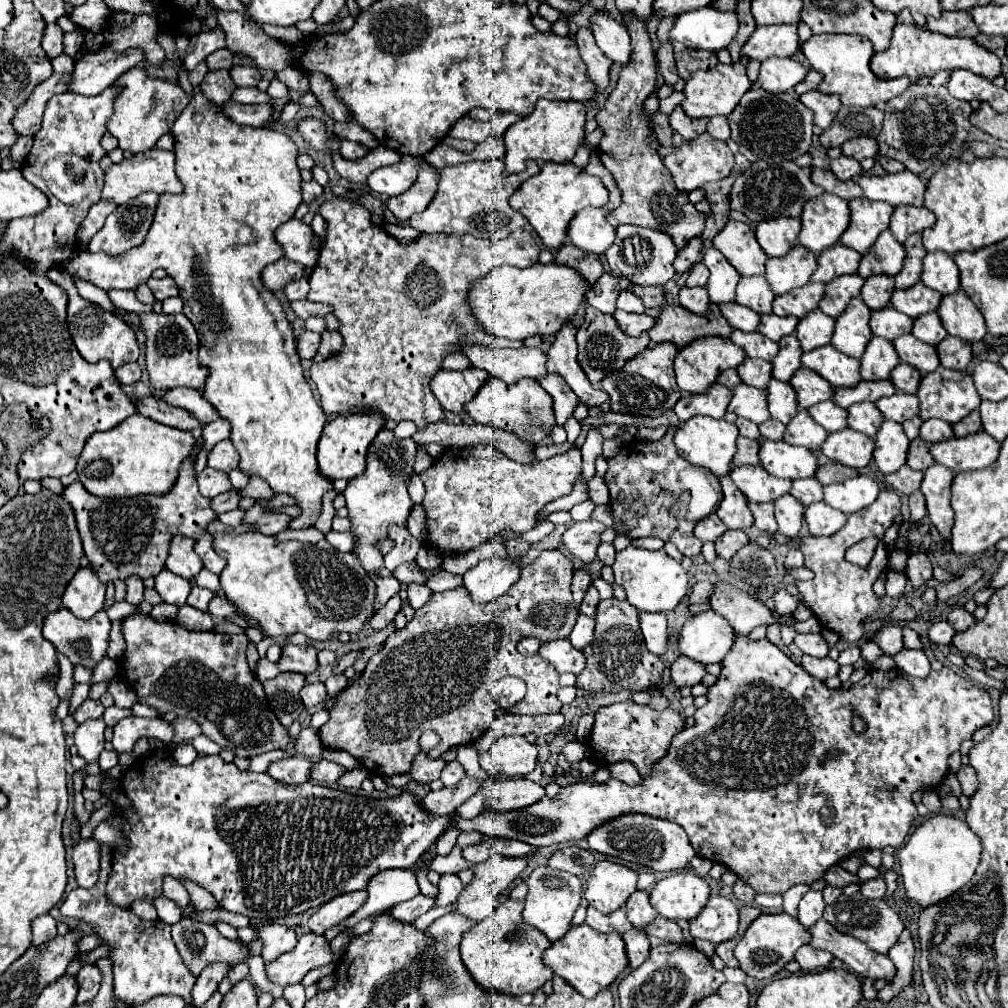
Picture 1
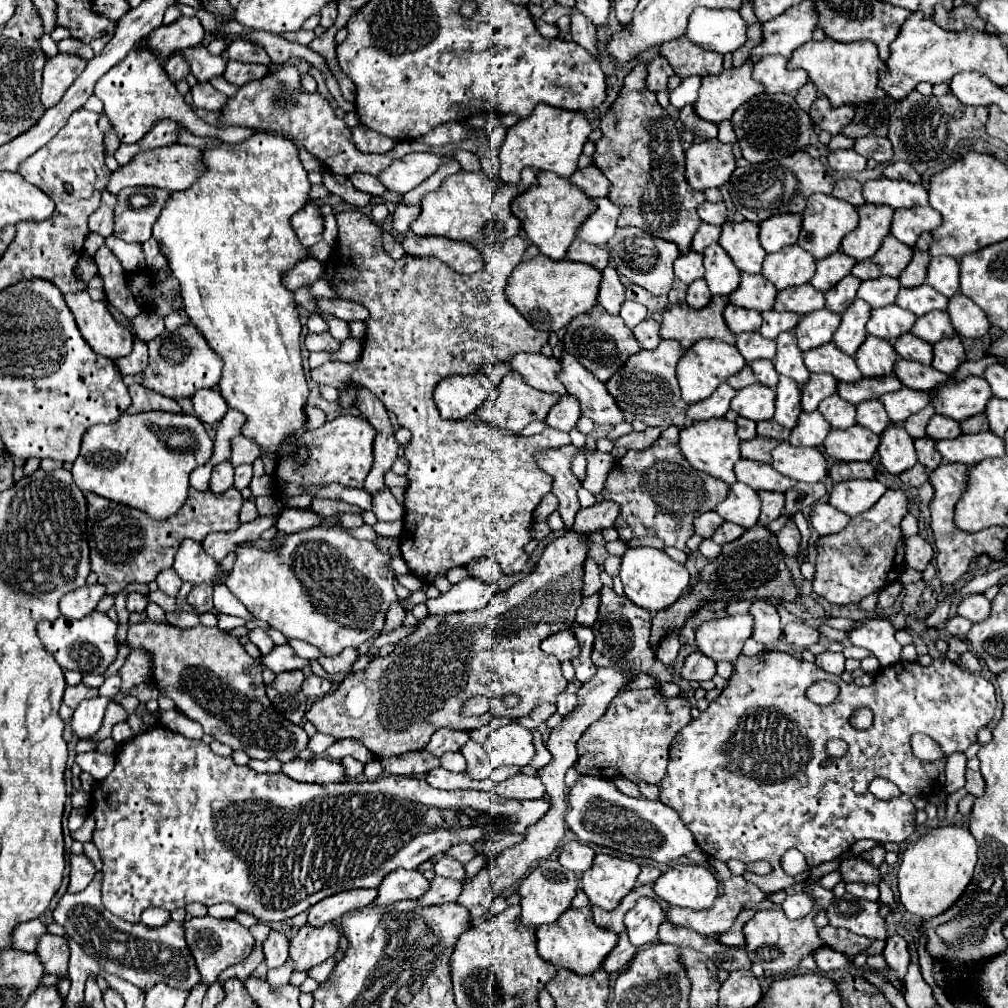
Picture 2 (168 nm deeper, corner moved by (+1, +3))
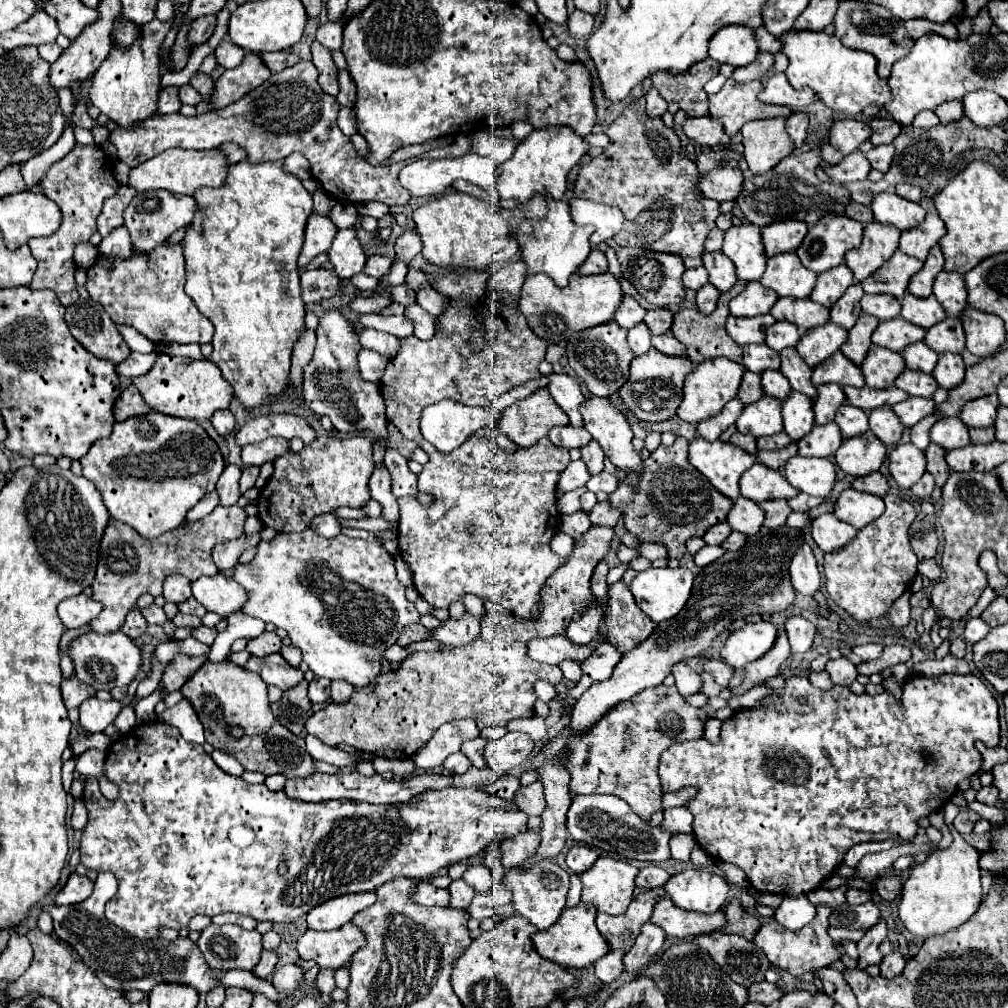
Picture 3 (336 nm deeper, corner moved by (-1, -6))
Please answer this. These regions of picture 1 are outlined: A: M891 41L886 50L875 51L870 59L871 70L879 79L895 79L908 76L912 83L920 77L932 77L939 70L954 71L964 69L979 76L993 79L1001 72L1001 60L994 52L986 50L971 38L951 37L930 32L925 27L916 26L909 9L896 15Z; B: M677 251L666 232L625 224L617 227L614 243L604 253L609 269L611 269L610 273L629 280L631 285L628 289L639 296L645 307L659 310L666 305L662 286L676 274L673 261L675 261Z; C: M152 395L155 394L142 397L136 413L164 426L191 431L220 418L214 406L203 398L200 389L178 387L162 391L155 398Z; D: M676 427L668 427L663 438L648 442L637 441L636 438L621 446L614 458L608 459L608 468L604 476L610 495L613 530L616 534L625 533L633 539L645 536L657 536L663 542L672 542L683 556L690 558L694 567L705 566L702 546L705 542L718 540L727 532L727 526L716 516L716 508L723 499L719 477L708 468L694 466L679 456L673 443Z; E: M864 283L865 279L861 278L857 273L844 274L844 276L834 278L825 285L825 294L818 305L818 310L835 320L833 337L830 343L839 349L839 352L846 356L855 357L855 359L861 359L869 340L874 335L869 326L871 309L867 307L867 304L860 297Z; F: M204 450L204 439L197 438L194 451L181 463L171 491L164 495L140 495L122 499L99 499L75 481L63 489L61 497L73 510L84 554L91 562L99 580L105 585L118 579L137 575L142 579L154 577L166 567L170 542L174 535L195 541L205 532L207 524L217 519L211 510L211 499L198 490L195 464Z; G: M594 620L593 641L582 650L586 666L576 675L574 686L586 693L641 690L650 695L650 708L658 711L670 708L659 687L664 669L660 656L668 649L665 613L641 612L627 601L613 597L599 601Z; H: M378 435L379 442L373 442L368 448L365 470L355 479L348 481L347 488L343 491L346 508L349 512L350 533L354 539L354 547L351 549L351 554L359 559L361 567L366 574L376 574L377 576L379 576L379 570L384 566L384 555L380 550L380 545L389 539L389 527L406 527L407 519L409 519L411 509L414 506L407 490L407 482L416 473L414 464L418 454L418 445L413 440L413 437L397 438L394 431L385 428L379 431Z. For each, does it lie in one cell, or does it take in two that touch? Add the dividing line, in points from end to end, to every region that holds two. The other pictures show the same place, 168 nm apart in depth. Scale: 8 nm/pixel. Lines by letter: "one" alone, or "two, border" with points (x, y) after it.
A: one
B: two, border (631, 284), (633, 282), (637, 284), (658, 284), (661, 287)
C: two, border (158, 396), (171, 405), (186, 409), (200, 424)
D: two, border (715, 513), (710, 513), (701, 519), (693, 528), (693, 533), (703, 543)
E: two, border (859, 297), (853, 298), (844, 310), (833, 318)
F: one
G: two, border (639, 611), (637, 616), (643, 643), (649, 651), (652, 651), (659, 657)
H: one

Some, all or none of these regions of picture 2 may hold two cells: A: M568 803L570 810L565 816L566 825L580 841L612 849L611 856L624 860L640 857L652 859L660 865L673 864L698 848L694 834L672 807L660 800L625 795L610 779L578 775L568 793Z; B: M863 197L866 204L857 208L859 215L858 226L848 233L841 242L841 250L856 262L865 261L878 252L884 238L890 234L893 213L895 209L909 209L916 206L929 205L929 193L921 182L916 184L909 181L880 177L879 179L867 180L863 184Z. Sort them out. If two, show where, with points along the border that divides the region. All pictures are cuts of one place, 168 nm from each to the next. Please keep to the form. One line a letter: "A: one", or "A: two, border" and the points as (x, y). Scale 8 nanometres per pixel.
A: one
B: two, border (867, 202), (885, 204), (893, 210)

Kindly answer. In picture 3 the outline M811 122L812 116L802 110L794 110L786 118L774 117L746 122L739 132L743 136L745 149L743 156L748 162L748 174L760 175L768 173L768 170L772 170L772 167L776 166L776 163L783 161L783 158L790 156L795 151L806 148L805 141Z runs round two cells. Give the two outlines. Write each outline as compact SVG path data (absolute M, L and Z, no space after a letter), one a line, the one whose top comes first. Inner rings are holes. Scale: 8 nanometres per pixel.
M802 110L793 111L786 117L787 131L795 143L795 151L801 151L806 148L806 137L809 133L809 125L812 122L812 116Z
M786 118L750 120L739 132L743 136L743 156L748 162L750 175L768 173L776 163L795 152L795 143L787 131Z

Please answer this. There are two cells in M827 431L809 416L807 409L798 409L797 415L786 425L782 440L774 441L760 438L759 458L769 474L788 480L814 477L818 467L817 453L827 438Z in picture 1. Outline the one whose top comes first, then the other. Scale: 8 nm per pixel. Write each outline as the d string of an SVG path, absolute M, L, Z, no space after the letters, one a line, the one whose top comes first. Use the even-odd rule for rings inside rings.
M798 409L797 415L786 425L782 440L790 446L803 446L813 453L819 453L827 435L825 428L809 416L807 409Z
M760 438L760 466L769 474L788 480L814 477L818 467L817 453L803 446L790 446L784 440Z

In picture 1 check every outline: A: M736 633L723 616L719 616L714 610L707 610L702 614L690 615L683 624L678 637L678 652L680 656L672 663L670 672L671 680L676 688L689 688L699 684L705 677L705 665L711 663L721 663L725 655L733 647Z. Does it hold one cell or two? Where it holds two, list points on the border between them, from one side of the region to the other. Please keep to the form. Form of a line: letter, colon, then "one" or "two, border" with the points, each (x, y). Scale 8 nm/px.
A: two, border (680, 655), (682, 654), (699, 661), (704, 665)

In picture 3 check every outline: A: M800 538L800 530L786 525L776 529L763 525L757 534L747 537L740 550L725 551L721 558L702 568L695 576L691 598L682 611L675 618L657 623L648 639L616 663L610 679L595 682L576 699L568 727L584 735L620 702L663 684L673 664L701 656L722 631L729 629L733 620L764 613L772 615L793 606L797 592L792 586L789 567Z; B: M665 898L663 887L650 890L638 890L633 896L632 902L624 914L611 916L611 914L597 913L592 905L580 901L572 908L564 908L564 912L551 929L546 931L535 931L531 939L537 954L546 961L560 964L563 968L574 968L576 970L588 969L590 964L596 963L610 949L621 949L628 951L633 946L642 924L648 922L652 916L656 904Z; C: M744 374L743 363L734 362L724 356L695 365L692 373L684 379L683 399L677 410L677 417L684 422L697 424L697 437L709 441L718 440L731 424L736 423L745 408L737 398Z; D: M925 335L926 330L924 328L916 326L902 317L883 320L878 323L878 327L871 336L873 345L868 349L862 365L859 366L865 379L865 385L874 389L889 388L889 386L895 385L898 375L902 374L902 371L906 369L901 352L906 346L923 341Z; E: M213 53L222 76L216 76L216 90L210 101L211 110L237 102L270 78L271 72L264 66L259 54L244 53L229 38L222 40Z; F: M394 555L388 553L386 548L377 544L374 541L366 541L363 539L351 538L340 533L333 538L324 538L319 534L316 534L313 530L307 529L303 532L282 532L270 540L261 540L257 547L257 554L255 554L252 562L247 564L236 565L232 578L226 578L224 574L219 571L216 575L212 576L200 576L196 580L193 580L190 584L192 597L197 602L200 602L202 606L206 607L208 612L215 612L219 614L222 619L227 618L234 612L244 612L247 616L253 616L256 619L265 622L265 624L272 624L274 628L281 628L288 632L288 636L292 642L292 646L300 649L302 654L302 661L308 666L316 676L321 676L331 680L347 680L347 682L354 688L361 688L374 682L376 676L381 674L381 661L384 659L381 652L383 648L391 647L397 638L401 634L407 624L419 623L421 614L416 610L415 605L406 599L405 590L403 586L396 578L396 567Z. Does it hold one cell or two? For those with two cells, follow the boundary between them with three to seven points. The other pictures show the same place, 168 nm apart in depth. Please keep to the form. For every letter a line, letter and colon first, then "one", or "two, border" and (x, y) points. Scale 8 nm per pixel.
A: one
B: two, border (597, 913), (594, 921), (596, 929), (611, 948)
C: two, border (736, 397), (730, 399), (717, 413), (696, 423)
D: two, border (873, 345), (875, 344), (900, 353)
E: two, border (245, 53), (238, 65), (221, 70)
F: two, border (231, 578), (245, 591), (246, 599), (240, 607), (241, 610)

